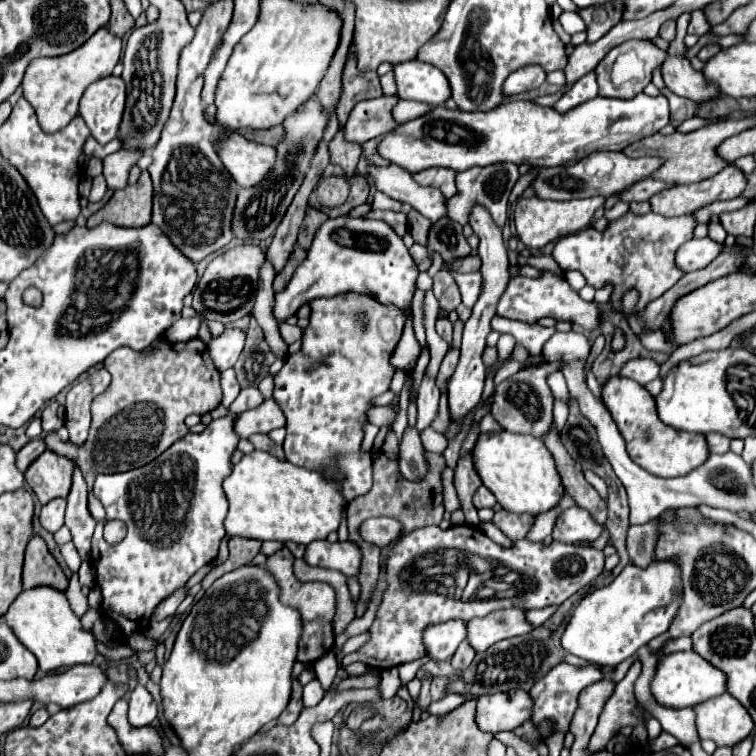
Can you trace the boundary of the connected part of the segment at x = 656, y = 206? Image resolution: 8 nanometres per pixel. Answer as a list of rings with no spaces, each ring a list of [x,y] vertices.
[[[729,164],[727,168],[723,168],[721,172],[703,182],[665,188],[663,192],[651,196],[649,204],[651,210],[655,210],[655,214],[685,216],[715,200],[737,198],[743,192],[743,188],[745,188],[743,172],[733,164]]]

